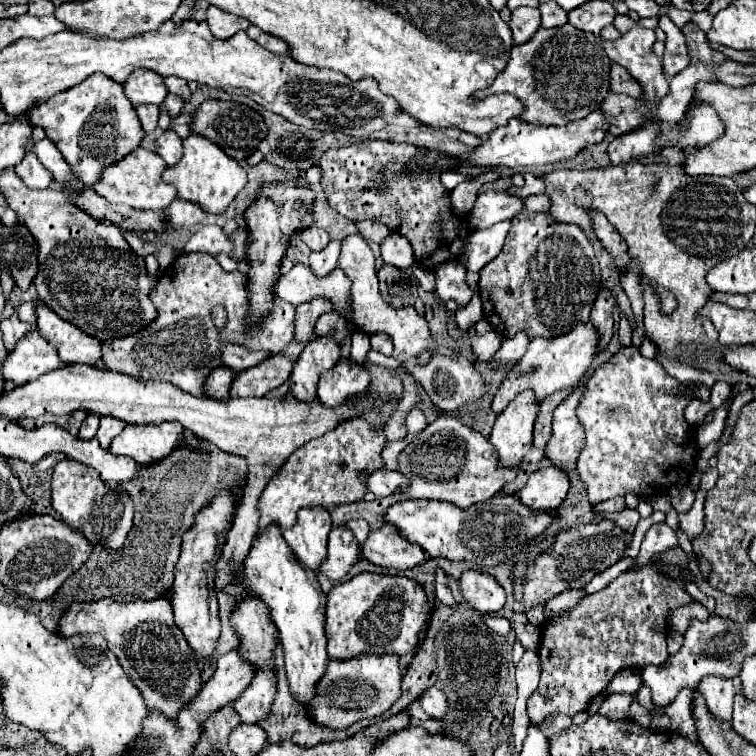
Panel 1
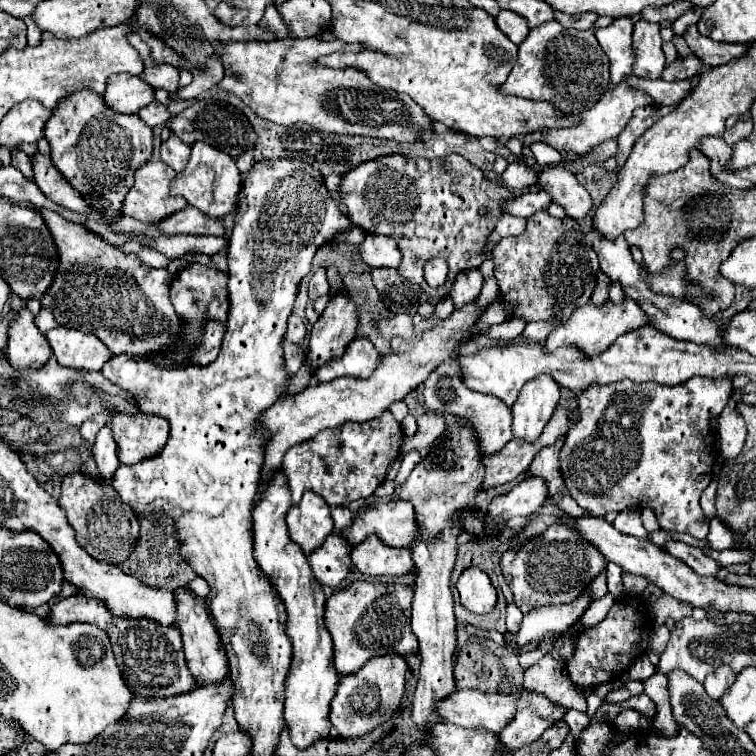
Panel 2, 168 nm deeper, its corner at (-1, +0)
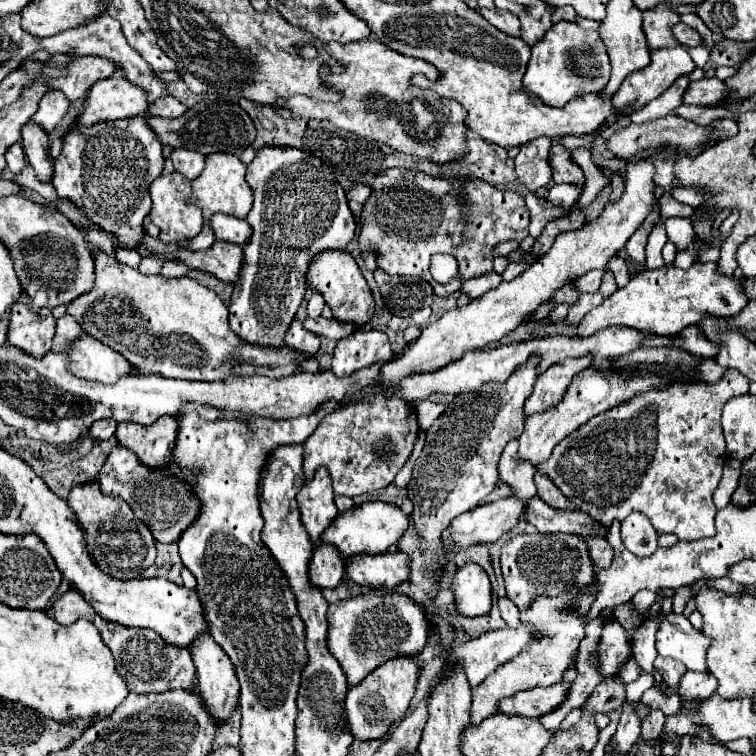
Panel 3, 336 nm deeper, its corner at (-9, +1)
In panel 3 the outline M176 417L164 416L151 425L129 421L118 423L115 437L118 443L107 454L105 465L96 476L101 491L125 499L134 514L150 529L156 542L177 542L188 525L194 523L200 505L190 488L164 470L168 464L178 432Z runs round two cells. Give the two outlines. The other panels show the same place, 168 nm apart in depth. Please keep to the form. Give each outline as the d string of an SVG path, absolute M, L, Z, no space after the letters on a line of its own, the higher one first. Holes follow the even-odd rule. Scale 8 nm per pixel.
M164 416L151 425L129 421L118 423L115 437L118 443L133 451L139 461L150 468L168 464L178 432L176 417Z
M115 443L110 452L107 454L105 465L96 475L101 491L125 499L136 517L150 529L156 542L177 542L187 526L194 523L200 510L193 492L185 482L175 479L164 468L145 467L137 455L121 443Z

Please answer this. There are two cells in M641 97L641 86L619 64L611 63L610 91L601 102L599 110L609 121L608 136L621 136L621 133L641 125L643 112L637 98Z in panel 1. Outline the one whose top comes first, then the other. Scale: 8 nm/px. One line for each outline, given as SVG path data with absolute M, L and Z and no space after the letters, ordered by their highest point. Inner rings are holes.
M611 63L610 69L610 91L618 94L627 94L632 98L641 97L641 86L633 80L632 76L619 64Z
M608 91L599 110L609 121L607 133L610 137L621 136L621 133L628 132L629 129L637 128L643 118L643 115L640 116L643 108L637 103L637 99L612 91Z

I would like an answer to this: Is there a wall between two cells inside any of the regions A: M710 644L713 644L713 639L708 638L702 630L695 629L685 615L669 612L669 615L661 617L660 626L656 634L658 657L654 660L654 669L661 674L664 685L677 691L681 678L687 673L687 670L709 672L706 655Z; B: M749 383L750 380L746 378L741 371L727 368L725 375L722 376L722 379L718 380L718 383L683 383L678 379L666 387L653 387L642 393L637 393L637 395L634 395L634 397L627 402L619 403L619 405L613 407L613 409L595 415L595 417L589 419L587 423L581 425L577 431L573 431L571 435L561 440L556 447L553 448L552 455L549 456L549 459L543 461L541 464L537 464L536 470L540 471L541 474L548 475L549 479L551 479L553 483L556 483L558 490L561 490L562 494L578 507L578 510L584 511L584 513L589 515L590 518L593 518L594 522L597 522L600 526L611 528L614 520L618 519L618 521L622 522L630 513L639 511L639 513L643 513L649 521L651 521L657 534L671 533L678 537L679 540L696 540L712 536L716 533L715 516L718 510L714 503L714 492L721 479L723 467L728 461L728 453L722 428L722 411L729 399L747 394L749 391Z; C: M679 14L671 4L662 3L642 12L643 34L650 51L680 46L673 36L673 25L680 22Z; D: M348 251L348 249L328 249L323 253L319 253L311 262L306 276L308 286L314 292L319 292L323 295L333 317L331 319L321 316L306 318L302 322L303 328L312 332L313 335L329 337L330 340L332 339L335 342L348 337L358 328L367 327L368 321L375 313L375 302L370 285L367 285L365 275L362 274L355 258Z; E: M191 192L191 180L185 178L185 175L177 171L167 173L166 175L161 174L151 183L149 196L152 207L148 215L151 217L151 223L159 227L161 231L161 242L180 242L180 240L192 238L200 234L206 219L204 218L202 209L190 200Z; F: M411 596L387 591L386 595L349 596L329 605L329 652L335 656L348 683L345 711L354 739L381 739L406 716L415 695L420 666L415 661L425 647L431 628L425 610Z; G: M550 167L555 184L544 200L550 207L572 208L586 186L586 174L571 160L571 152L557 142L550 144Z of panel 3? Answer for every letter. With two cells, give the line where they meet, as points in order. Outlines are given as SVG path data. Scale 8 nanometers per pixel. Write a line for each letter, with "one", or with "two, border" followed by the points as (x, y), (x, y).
A: two, border (658, 656), (679, 660), (688, 669)
B: one
C: one
D: two, border (331, 318), (336, 318), (340, 322), (353, 323), (357, 328)
E: one
F: two, border (413, 658), (402, 655), (381, 662), (359, 682), (348, 688)
G: two, border (555, 184), (574, 183), (581, 188)

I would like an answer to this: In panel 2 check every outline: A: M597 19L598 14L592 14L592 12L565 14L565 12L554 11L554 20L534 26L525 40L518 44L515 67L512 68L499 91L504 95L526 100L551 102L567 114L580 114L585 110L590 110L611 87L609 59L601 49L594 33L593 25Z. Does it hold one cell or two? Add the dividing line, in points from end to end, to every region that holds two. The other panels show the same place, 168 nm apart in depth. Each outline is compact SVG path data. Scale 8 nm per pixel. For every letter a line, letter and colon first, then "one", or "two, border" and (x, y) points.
A: two, border (554, 20), (556, 19), (568, 28), (593, 29)

